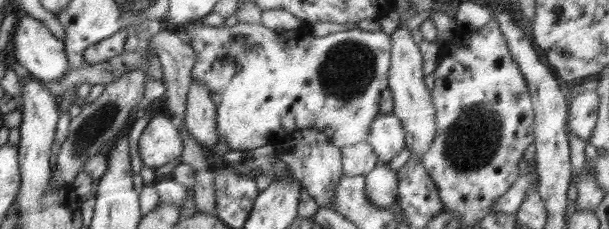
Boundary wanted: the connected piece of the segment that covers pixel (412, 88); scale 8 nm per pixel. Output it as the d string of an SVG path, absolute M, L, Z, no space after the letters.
M405 24L397 27L390 38L392 50L388 71L388 88L394 99L392 114L401 120L405 132L405 147L410 149L414 156L421 157L430 148L436 136L436 109L430 91L423 83L423 58L418 44Z

